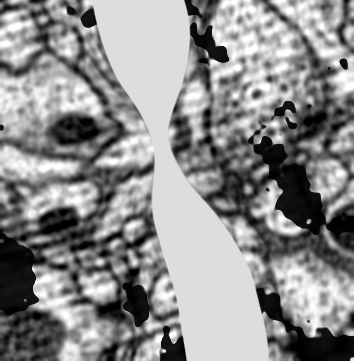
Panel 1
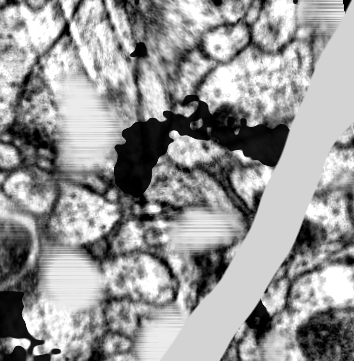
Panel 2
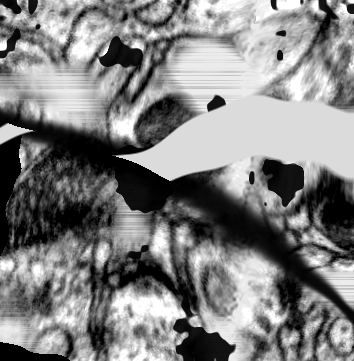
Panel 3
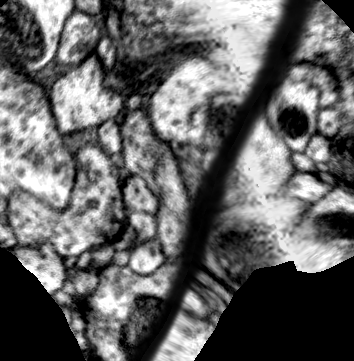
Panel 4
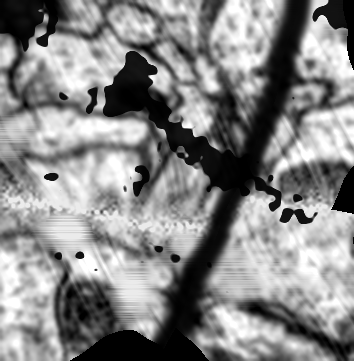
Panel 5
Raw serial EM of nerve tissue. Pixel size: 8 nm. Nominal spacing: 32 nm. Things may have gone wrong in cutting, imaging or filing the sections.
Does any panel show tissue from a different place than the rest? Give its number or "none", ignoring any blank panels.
3

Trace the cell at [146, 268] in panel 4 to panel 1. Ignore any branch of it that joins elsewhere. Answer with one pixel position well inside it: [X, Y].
[99, 285]

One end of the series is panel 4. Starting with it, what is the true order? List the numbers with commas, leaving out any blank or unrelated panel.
4, 5, 2, 1

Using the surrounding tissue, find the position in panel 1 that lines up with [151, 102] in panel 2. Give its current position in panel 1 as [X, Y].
[198, 90]

